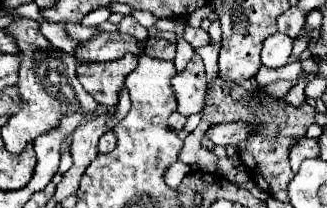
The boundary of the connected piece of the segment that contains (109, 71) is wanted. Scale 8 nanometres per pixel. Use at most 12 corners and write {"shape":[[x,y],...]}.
{"shape":[[136,55],[118,61],[78,63],[82,87],[102,105],[118,93]]}

